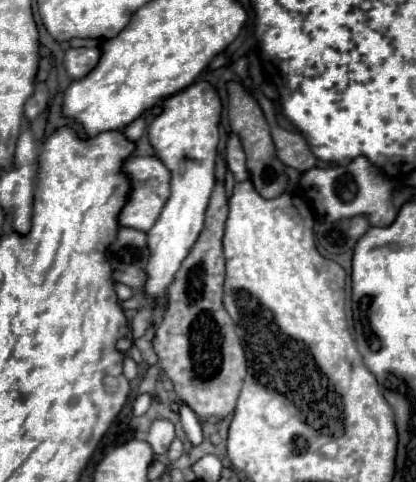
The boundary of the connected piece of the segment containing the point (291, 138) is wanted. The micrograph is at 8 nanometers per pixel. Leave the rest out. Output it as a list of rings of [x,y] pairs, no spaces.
[[[273,125],[271,135],[273,135],[275,147],[277,147],[277,157],[281,159],[283,165],[293,167],[299,173],[305,173],[305,171],[317,167],[317,159],[313,157],[305,139],[299,133]]]

